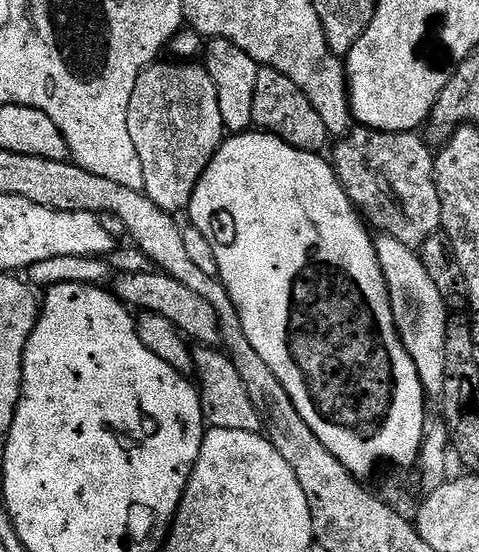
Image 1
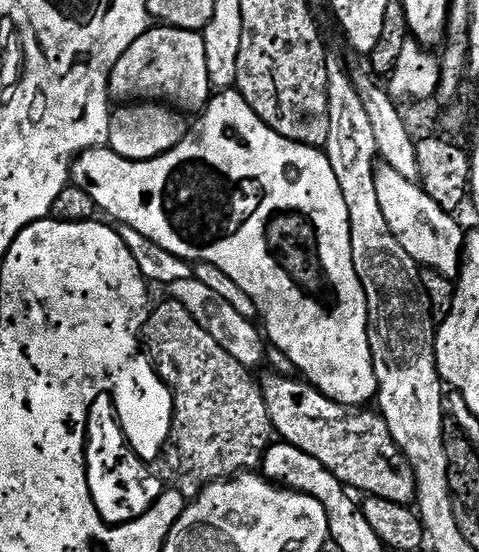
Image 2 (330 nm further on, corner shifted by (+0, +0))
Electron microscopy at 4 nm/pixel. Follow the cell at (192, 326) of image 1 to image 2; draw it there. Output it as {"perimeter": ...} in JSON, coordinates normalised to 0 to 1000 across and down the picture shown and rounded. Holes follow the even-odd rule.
{"perimeter":[[[570,678],[555,679],[553,688],[541,690],[543,705],[551,716],[551,726],[559,737],[559,748],[564,750],[564,764],[568,766],[568,781],[591,803],[605,808],[622,808],[622,815],[639,815],[639,822],[647,822],[647,830],[664,830],[664,837],[672,837],[672,844],[681,844],[681,851],[689,851],[697,859],[697,866],[710,870],[712,879],[724,880],[729,886],[741,888],[745,893],[760,891],[768,899],[785,899],[793,906],[806,909],[823,909],[825,913],[839,913],[846,917],[858,915],[868,902],[868,861],[864,851],[852,841],[848,828],[835,819],[835,812],[823,801],[823,793],[814,786],[814,772],[806,772],[800,754],[791,745],[777,743],[777,746],[760,746],[768,743],[737,743],[718,737],[718,734],[697,728],[689,721],[674,717],[662,703],[645,699],[633,687],[585,683]]]}

